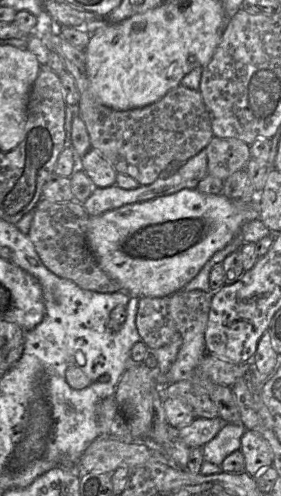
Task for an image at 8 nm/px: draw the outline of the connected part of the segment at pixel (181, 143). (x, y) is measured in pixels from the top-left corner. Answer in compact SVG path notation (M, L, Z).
M53 33L42 35L41 41L49 51L54 51L60 56L65 70L74 78L79 92L77 114L86 125L91 147L97 150L114 167L117 173L123 173L134 178L140 185L151 184L162 176L162 172L168 166L180 166L181 163L206 148L214 136L211 128L211 118L199 91L178 85L161 99L145 107L125 111L115 110L104 105L93 92L86 71L84 50L74 47L61 35Z

